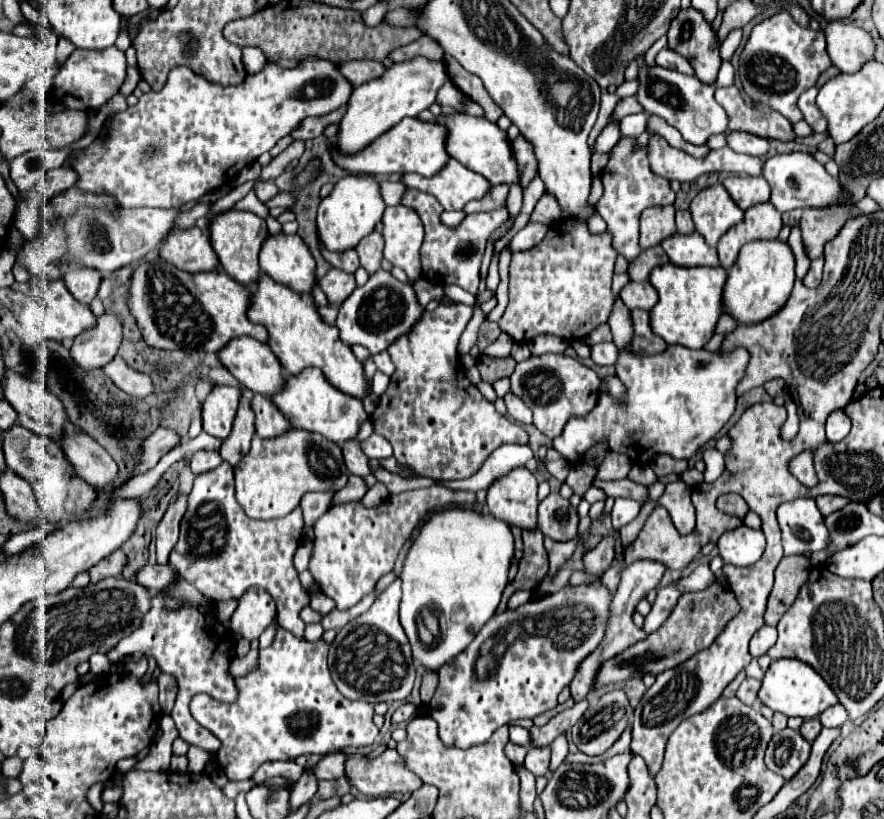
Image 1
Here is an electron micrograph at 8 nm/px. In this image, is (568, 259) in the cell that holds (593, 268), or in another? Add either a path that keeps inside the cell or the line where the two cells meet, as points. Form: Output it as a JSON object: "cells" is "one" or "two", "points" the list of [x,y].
{"cells":"one","points":[[581,265]]}

